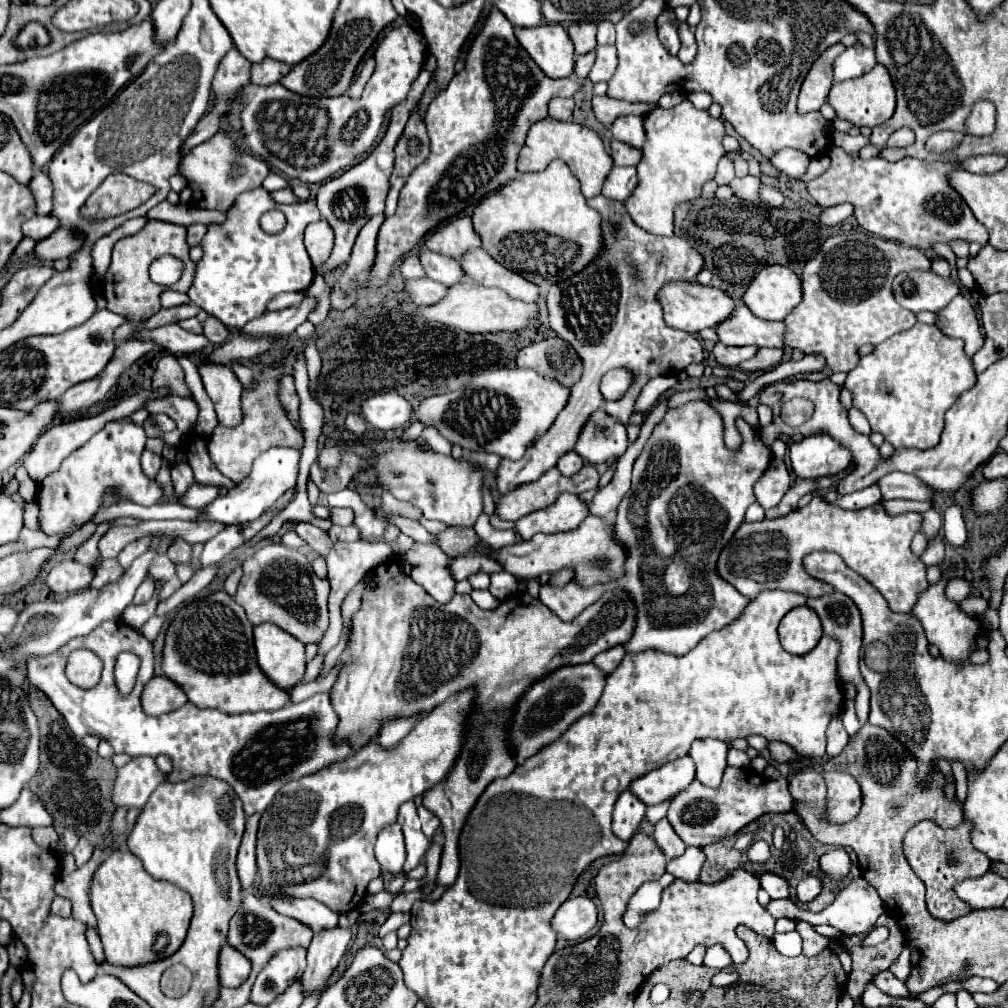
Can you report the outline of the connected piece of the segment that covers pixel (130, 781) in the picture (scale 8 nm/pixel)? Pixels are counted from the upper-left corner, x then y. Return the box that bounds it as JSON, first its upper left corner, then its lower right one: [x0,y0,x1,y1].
[112,757,168,809]

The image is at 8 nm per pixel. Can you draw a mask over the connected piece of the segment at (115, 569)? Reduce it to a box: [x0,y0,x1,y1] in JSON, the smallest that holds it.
[92,559,124,589]

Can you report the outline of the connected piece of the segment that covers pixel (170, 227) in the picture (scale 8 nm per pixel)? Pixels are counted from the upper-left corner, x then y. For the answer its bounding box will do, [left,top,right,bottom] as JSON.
[104,221,194,319]

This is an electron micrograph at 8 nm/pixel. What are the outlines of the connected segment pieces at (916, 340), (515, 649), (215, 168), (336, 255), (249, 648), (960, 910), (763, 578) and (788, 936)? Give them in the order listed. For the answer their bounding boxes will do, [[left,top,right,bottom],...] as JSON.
[[844,323,976,449],[330,561,634,887],[180,133,270,211],[316,69,430,275],[162,591,290,715],[902,821,990,921],[718,495,928,613],[772,931,802,957]]

